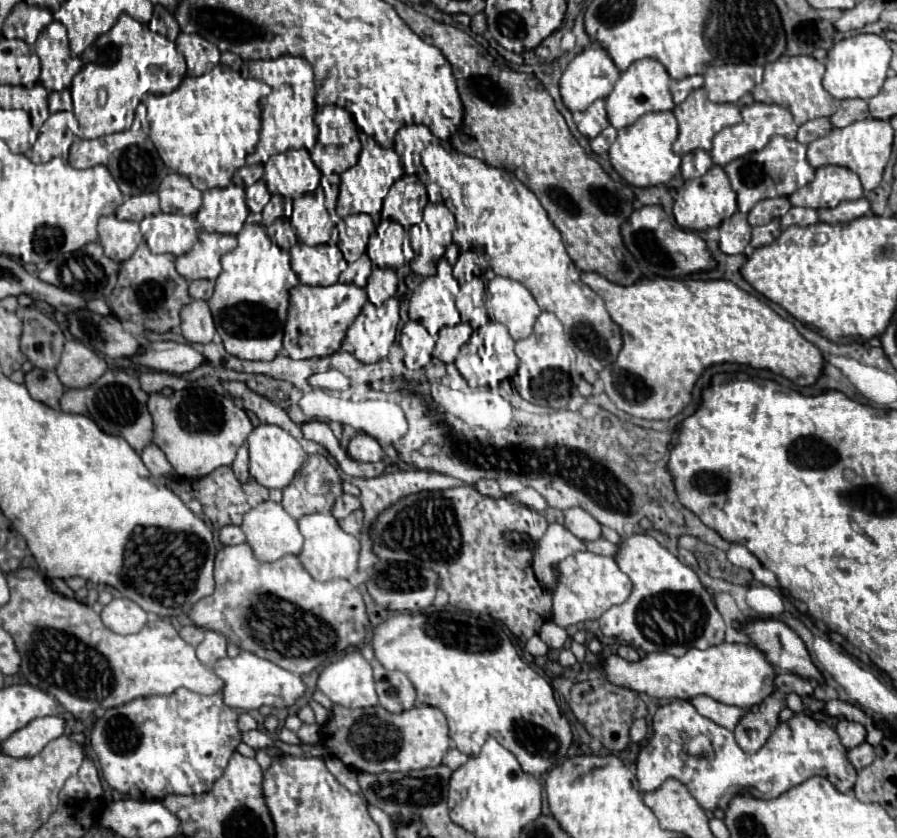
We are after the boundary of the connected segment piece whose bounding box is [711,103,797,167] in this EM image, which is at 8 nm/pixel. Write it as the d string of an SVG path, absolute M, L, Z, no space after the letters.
M753 103L753 105L743 107L743 109L741 109L741 115L743 115L743 121L741 121L741 123L721 129L721 131L713 137L711 157L713 157L713 163L715 163L715 165L721 165L721 167L723 167L723 165L731 163L731 161L737 159L737 157L743 157L743 155L747 155L747 153L753 153L753 151L763 149L773 135L783 135L783 137L787 137L787 139L795 139L797 125L795 125L795 121L793 121L793 115L791 115L785 107L767 105L767 103Z

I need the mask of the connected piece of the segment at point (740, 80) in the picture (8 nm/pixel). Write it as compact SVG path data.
M747 63L709 65L705 71L705 91L713 103L737 103L753 87L753 67Z

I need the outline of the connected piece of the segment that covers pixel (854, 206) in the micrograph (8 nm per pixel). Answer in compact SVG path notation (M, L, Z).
M855 199L855 201L843 201L833 209L819 209L819 221L835 225L835 223L847 223L853 221L857 217L869 215L869 201L863 199Z

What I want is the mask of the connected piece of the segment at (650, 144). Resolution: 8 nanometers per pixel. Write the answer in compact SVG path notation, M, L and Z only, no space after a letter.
M651 111L639 117L633 125L619 129L615 143L609 149L613 169L635 187L653 187L669 183L679 173L681 157L673 153L671 145L677 139L677 119L673 111Z

